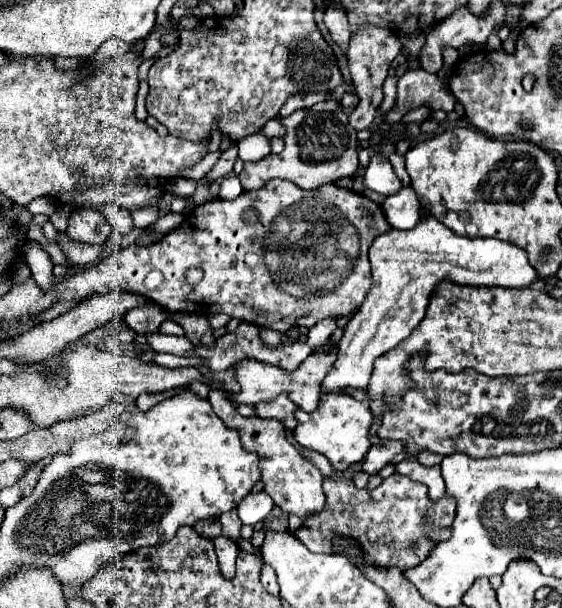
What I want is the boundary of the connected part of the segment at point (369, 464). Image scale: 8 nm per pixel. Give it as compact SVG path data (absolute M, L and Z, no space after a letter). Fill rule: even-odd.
M382 440L380 444L374 444L366 458L358 464L364 472L368 474L376 474L378 470L382 470L396 454L402 452L402 444L400 442L390 442L390 440Z

